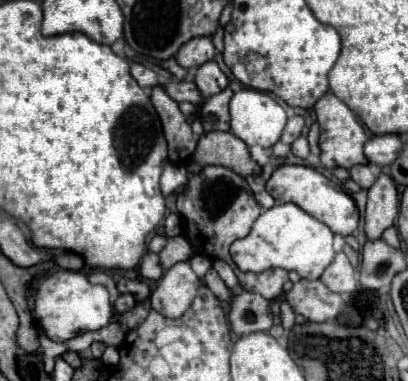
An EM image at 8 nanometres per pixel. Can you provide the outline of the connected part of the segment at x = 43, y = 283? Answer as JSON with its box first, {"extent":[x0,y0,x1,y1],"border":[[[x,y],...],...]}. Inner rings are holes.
{"extent":[34,270,112,338],"border":[[[58,270],[48,278],[40,278],[36,284],[34,314],[50,338],[72,338],[80,332],[104,328],[110,322],[112,306],[104,286],[92,284],[80,272]]]}

